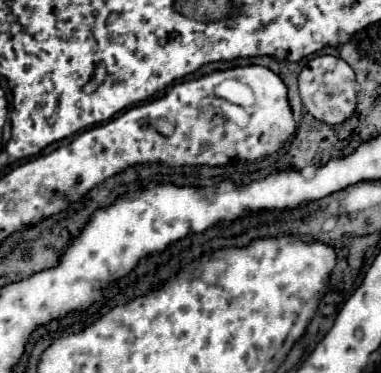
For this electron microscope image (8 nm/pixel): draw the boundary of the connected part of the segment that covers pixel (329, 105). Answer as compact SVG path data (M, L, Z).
M333 55L313 57L299 73L299 91L307 113L321 123L339 125L351 119L351 115L355 113L355 107L357 107L355 71L339 57L333 57Z

